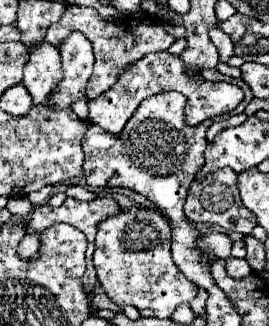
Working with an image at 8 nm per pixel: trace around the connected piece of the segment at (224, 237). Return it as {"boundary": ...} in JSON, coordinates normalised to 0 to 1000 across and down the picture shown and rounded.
{"boundary":[[[770,715],[732,739],[732,761],[755,773],[792,776],[822,794],[855,788],[866,739],[840,715]]]}

